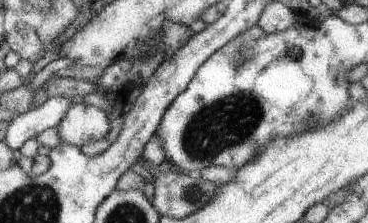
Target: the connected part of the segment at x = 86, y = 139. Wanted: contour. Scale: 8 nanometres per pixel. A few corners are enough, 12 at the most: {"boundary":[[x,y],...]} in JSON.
{"boundary":[[81,102],[54,129],[61,142],[80,148],[103,139],[103,110]]}

